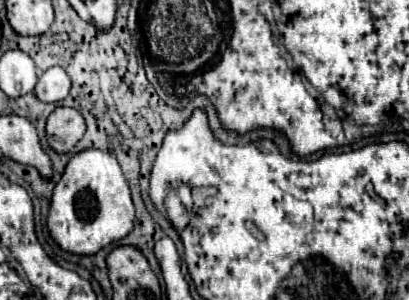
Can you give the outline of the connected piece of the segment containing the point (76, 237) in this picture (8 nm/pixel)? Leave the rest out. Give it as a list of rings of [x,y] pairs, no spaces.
[[[84,149],[70,159],[62,179],[54,187],[48,231],[64,251],[94,255],[132,231],[134,211],[130,187],[116,157],[108,151]]]

